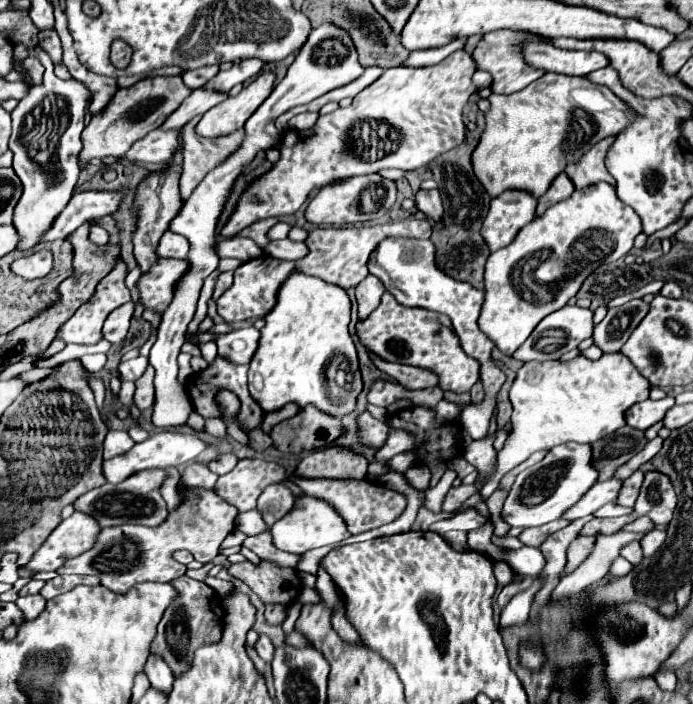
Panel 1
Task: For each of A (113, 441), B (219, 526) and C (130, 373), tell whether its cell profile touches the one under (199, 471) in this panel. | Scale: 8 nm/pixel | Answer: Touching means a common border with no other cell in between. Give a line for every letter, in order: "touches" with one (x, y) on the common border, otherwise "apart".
A: apart
B: touches (203, 488)
C: apart

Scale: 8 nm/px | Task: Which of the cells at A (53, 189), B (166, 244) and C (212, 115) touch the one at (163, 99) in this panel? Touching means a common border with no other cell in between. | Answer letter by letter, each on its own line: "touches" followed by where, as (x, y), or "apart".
A: touches (82, 146)
B: apart
C: apart

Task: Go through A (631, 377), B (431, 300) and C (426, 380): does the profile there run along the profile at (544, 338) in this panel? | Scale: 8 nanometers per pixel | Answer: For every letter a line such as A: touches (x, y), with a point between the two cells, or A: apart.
A: touches (540, 361)
B: apart
C: apart

